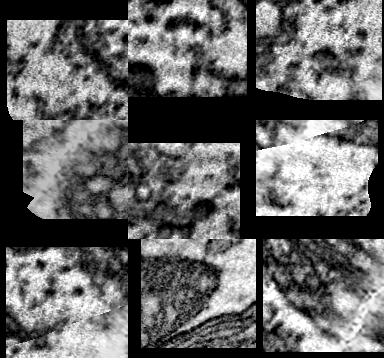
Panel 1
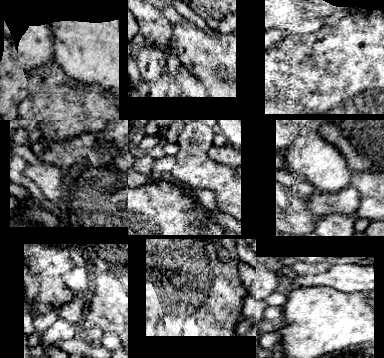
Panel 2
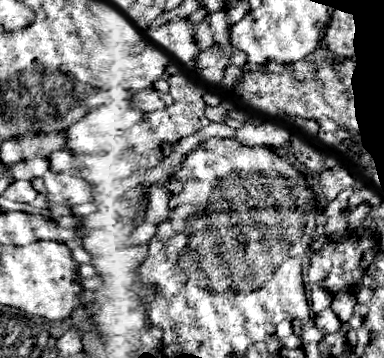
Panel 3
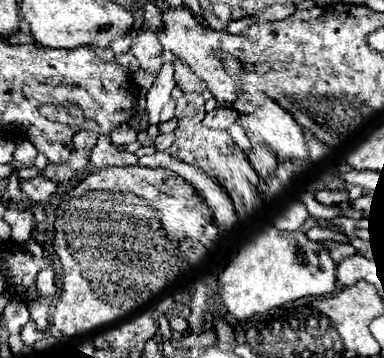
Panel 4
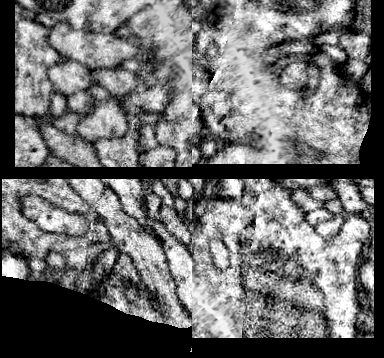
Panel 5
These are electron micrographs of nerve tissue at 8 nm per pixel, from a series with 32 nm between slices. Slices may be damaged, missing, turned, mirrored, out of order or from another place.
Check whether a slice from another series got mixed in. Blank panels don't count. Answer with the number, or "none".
1

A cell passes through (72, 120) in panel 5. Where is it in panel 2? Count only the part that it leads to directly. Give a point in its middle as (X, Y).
(372, 208)

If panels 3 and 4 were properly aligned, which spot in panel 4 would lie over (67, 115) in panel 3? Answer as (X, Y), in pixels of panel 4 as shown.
(313, 129)

